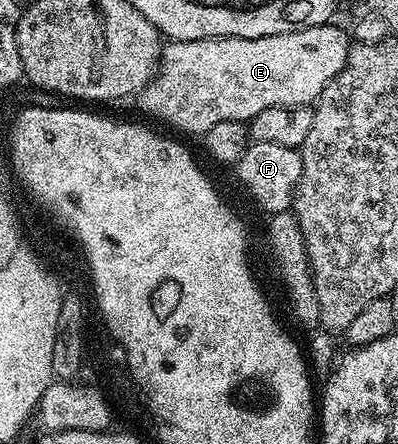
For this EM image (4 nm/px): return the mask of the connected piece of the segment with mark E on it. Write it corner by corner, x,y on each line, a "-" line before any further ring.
335,22
261,38
225,36
222,40
173,40
162,45
156,74
138,92
137,101
149,115
172,124
179,132
202,134
209,126
217,126
217,122
250,122
261,110
314,105
325,86
341,74
352,47
352,37
346,31
343,33

